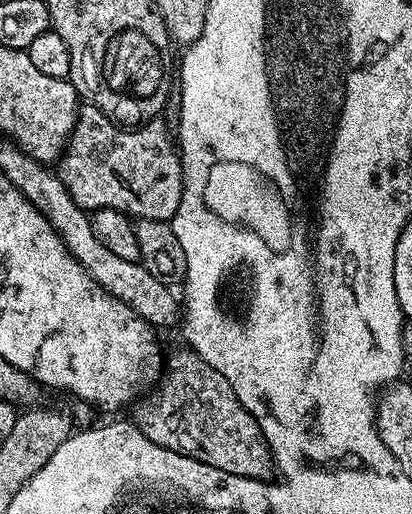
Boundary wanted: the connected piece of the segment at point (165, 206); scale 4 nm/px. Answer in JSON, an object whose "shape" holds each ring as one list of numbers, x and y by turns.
{"shape":[[81,105,72,137,58,159,59,166,58,177,62,184,70,192,74,204,78,204,86,212,120,210,136,220,149,218,159,222,167,222,176,217,178,204,182,200,184,173,180,167,177,143,163,121,153,120,135,128,121,128,98,108]]}

